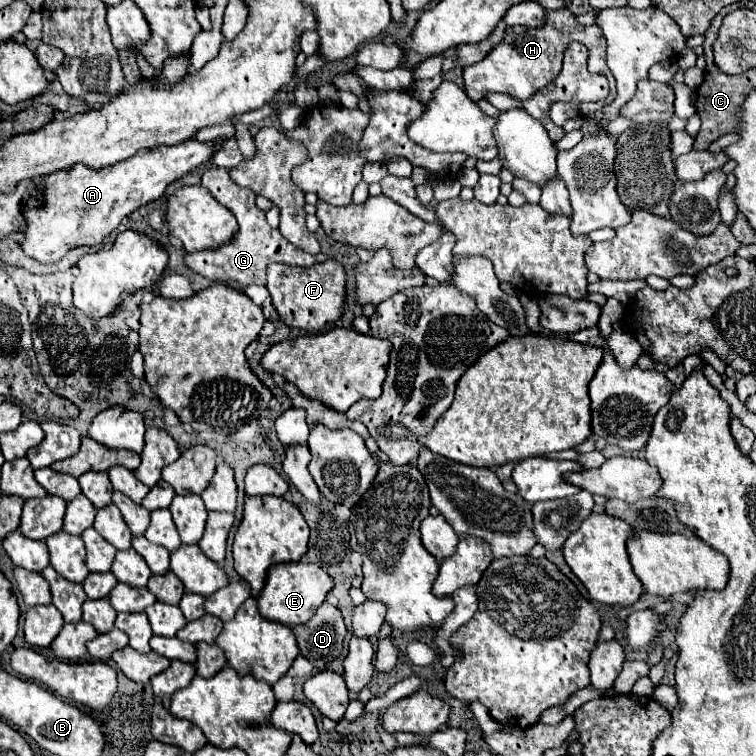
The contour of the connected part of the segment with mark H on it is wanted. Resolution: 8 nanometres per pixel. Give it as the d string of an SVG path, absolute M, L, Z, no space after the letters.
M553 11L553 19L547 21L545 27L541 29L529 29L529 27L507 27L503 41L481 61L481 63L473 63L469 67L463 69L463 79L465 79L465 91L473 101L479 101L485 97L487 91L499 91L499 93L507 93L515 99L529 99L533 95L533 91L541 89L543 85L547 85L549 81L553 81L559 71L561 71L561 63L563 63L563 53L569 47L569 43L579 41L587 47L587 67L589 69L597 69L599 75L605 75L611 83L611 93L605 101L597 101L597 103L553 103L551 107L551 119L555 125L565 125L569 119L573 117L587 117L595 111L599 111L601 107L609 105L613 101L615 95L615 79L609 73L607 65L605 65L605 37L601 35L601 29L597 25L589 25L589 27L581 27L575 23L575 15L571 11Z

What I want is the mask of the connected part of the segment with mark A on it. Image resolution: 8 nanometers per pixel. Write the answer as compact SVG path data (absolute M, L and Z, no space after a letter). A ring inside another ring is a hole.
M189 139L173 147L139 151L131 159L119 161L111 167L89 169L79 163L69 171L57 171L47 175L43 179L45 207L25 207L23 211L27 219L25 239L21 243L23 251L41 263L51 263L59 261L69 249L75 249L79 245L99 245L105 237L111 235L113 229L117 229L117 225L127 215L131 215L141 205L159 199L169 183L209 161L213 151L213 143Z

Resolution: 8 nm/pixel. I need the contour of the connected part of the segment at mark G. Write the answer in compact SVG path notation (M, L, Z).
M223 167L207 169L203 173L201 185L207 187L211 191L211 195L237 217L239 233L235 235L235 239L231 243L217 247L211 253L209 251L187 253L185 263L191 271L195 271L211 281L221 281L221 283L237 281L239 285L247 287L247 285L265 285L265 269L271 263L285 263L285 265L299 265L299 267L311 267L315 263L315 257L311 253L305 253L299 247L293 247L293 243L289 243L279 233L279 229L273 229L267 225L265 213L255 207L253 191L247 191L247 189L235 185L231 181L227 169L223 169Z

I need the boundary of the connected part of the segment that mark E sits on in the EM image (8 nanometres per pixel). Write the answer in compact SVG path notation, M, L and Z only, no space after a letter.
M295 561L295 563L277 563L269 567L265 585L261 593L257 595L259 611L265 619L277 621L289 627L295 627L299 623L307 623L315 609L325 601L327 591L333 587L333 579L317 565Z

